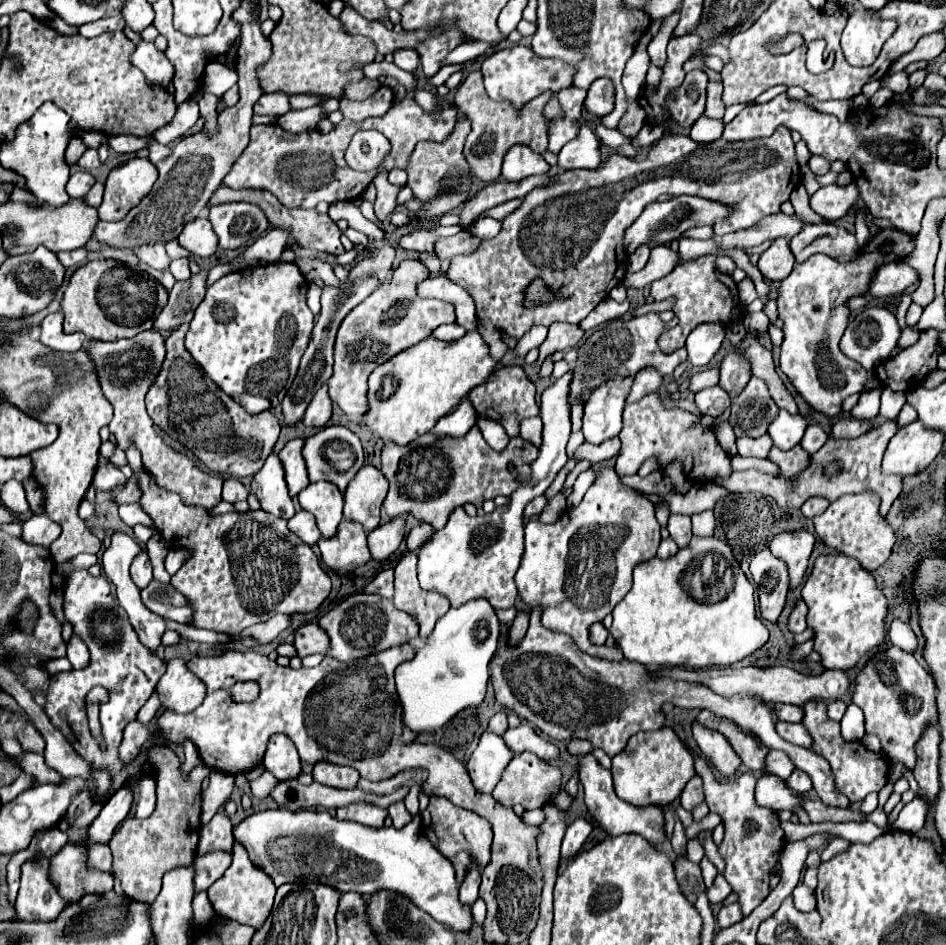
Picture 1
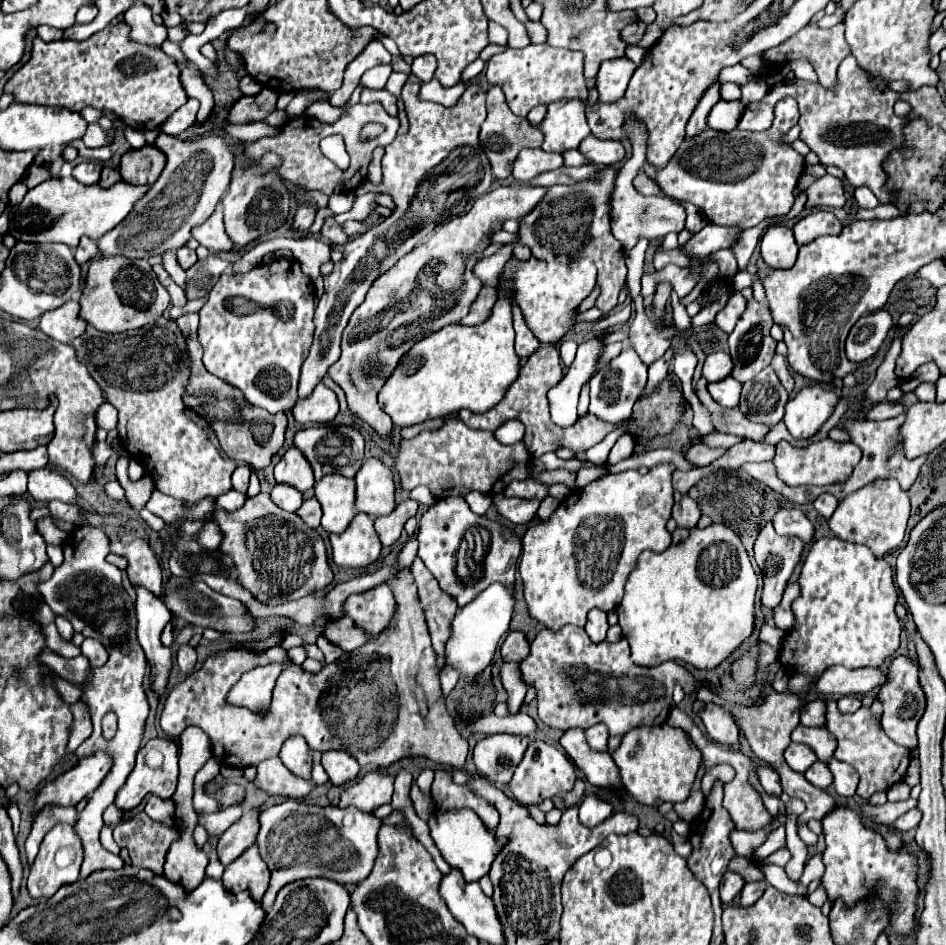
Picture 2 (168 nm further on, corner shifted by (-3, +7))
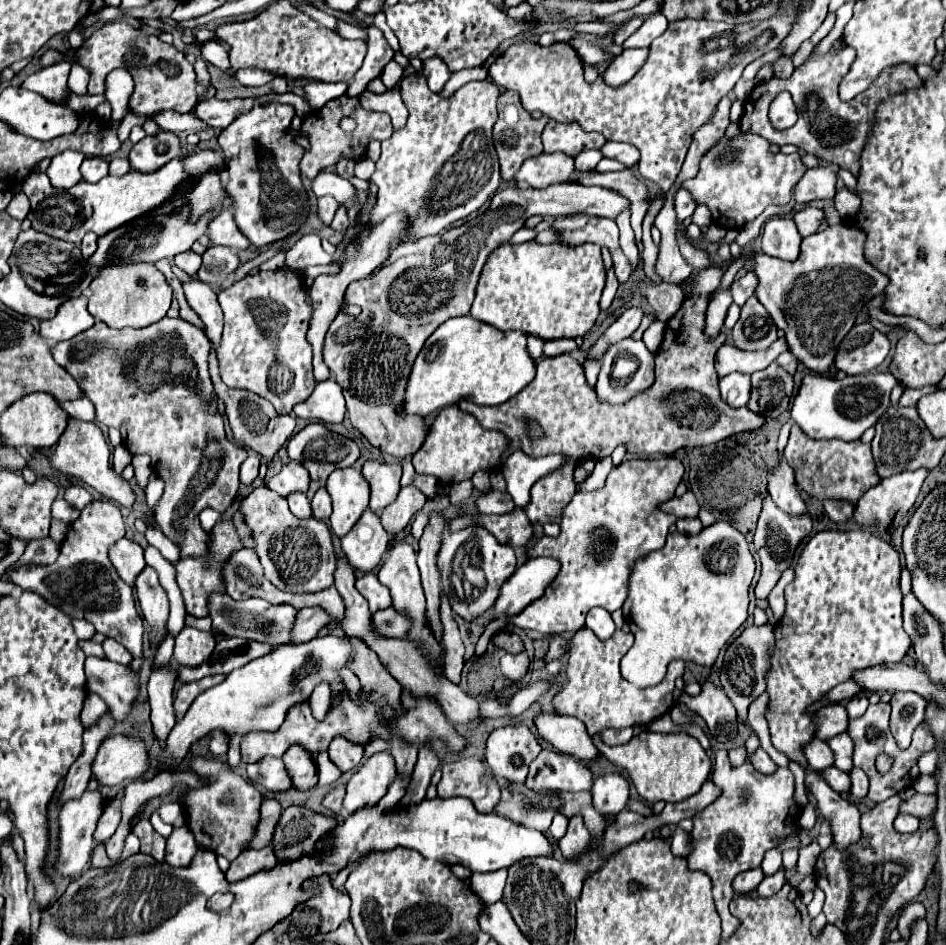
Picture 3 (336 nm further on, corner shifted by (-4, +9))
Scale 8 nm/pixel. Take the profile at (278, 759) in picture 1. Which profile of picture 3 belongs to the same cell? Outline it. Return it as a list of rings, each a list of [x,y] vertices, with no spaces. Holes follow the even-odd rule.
[[[299,745],[289,747],[285,751],[285,755],[283,755],[283,763],[285,763],[285,769],[287,769],[295,789],[307,791],[307,789],[317,785],[315,763],[313,763],[311,755],[303,747],[299,747]]]

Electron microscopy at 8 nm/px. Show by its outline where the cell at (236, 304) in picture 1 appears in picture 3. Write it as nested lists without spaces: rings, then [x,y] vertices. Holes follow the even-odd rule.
[[[291,269],[259,271],[257,275],[247,275],[245,279],[233,283],[229,289],[219,293],[219,305],[225,313],[223,339],[217,351],[223,381],[227,383],[227,387],[247,389],[271,401],[281,415],[291,413],[293,405],[305,401],[317,385],[311,365],[311,357],[313,357],[311,345],[305,339],[311,319],[311,307],[305,299],[307,293],[301,291],[299,283],[301,283],[301,275]]]

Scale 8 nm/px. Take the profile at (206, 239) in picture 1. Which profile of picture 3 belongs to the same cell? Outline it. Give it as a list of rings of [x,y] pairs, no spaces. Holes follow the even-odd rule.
[[[225,209],[217,217],[211,219],[209,239],[213,245],[225,245],[225,247],[235,247],[235,249],[247,249],[251,245],[249,239],[239,231],[231,209]]]

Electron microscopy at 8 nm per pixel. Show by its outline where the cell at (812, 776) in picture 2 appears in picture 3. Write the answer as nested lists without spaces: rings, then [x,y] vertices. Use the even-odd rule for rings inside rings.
[[[831,767],[827,771],[823,771],[823,777],[827,779],[827,783],[837,791],[837,793],[849,793],[851,789],[851,777],[845,771],[839,771],[837,767]]]

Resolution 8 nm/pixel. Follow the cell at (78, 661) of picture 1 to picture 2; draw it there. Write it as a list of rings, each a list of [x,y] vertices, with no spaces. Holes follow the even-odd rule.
[[[84,639],[84,643],[80,645],[82,655],[90,661],[90,667],[100,667],[106,663],[106,649],[102,643],[98,643],[96,639]]]

